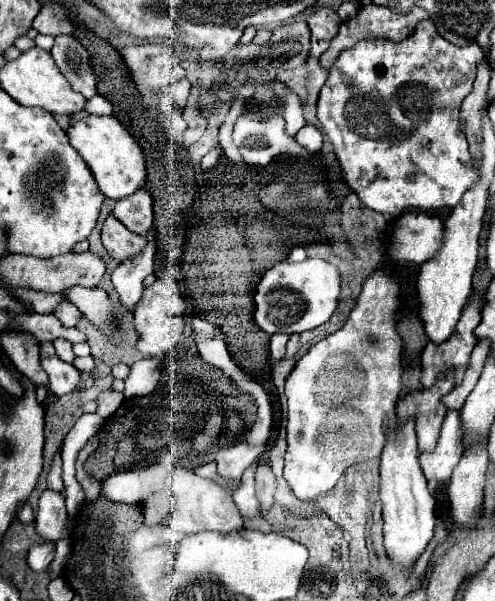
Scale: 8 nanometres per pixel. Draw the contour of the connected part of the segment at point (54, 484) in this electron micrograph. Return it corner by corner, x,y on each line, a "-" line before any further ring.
60,452
54,455
54,462
51,463
50,472
48,472
48,486
50,490
64,492
64,482
62,482
62,459

